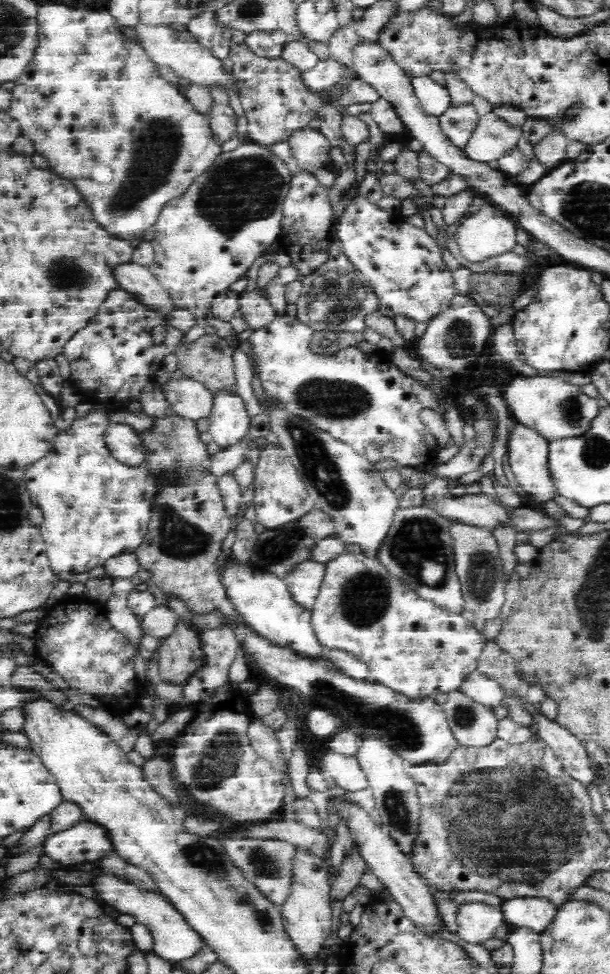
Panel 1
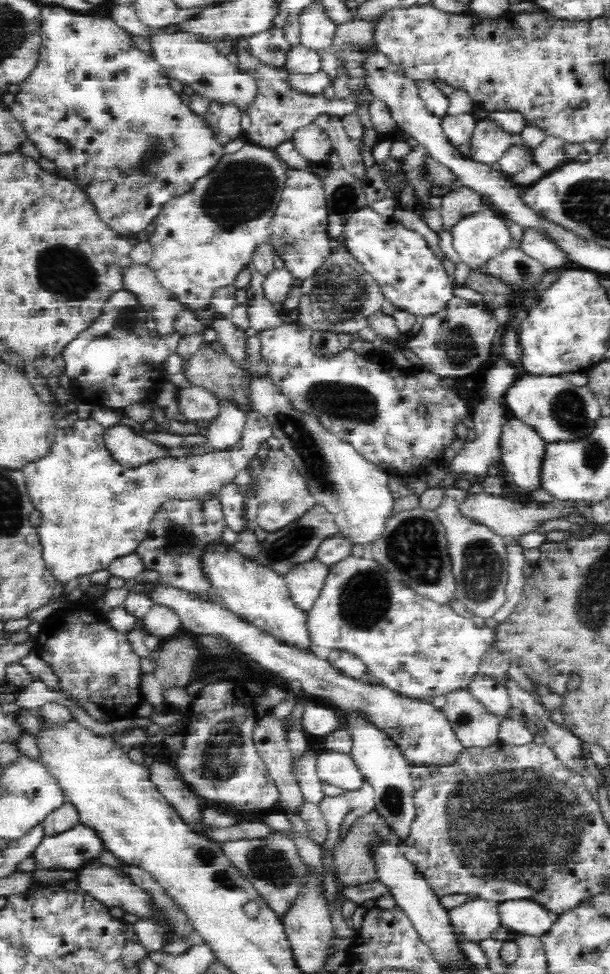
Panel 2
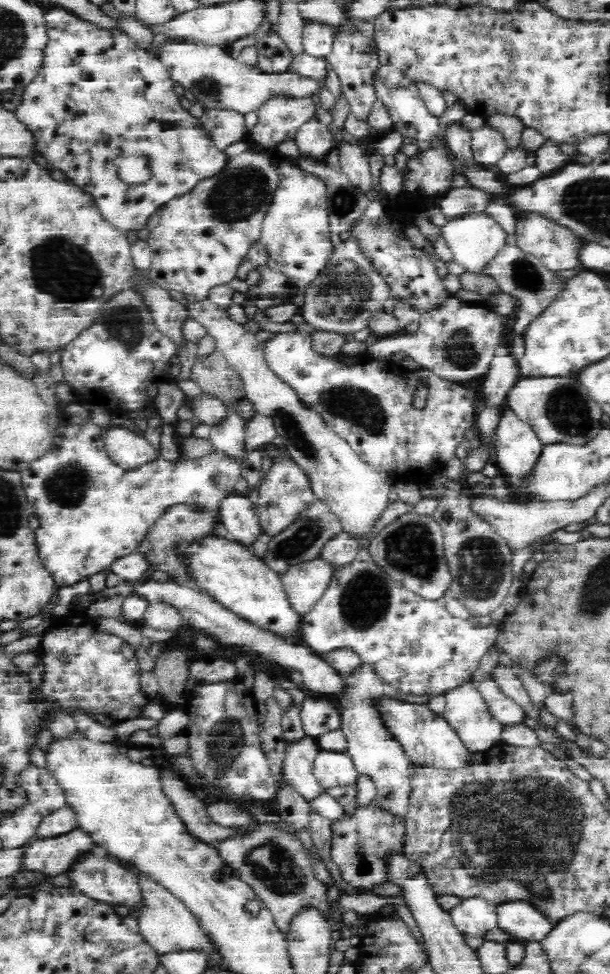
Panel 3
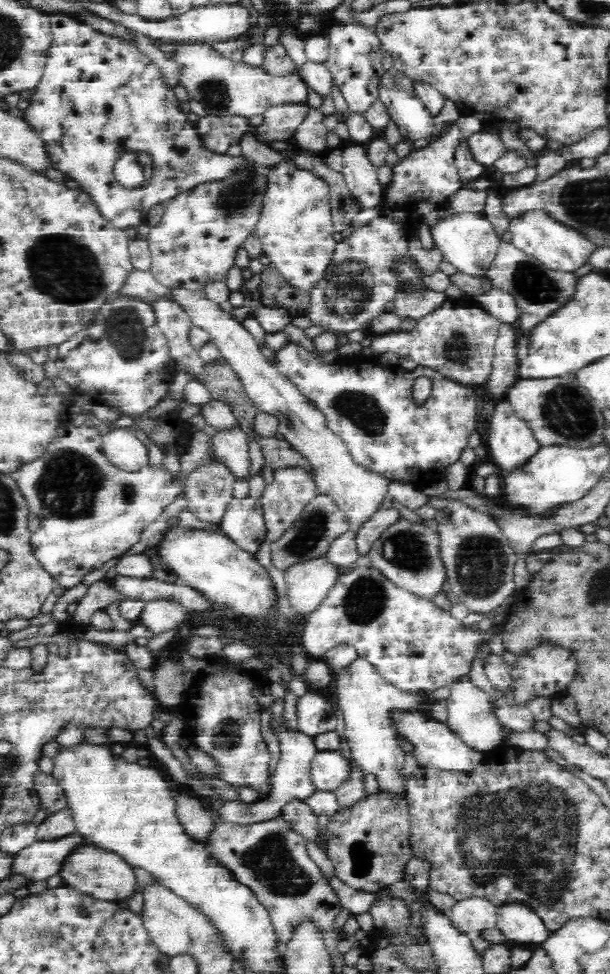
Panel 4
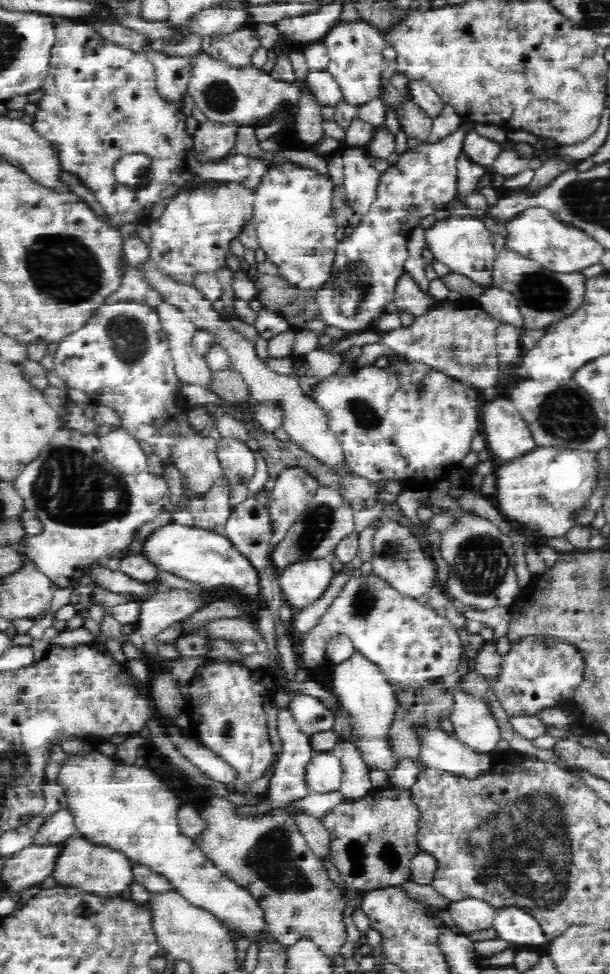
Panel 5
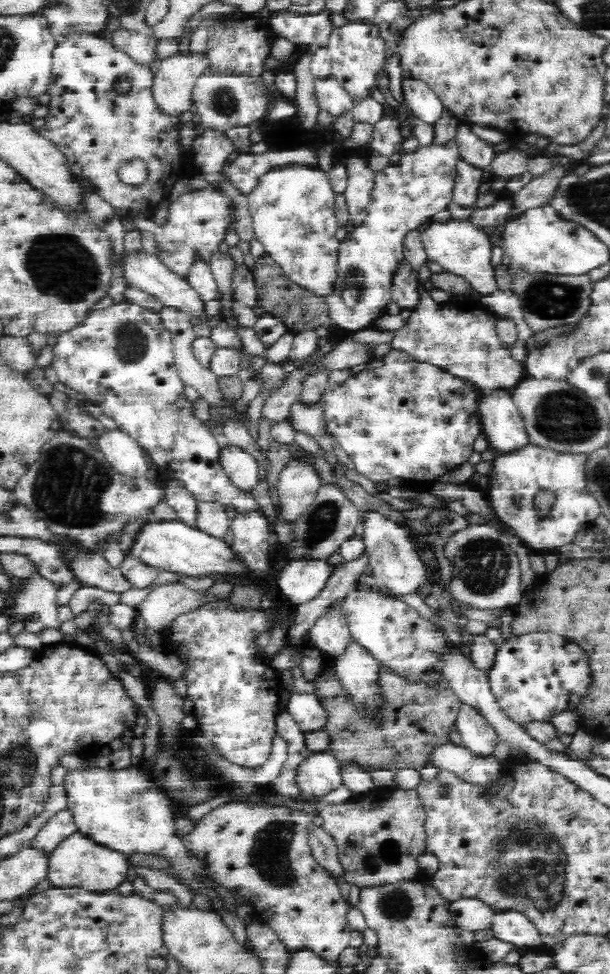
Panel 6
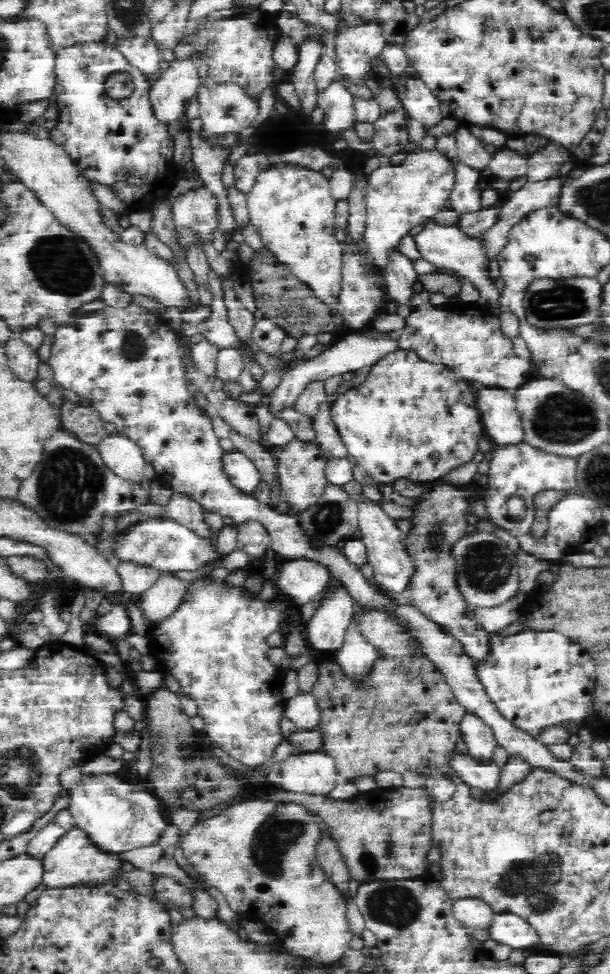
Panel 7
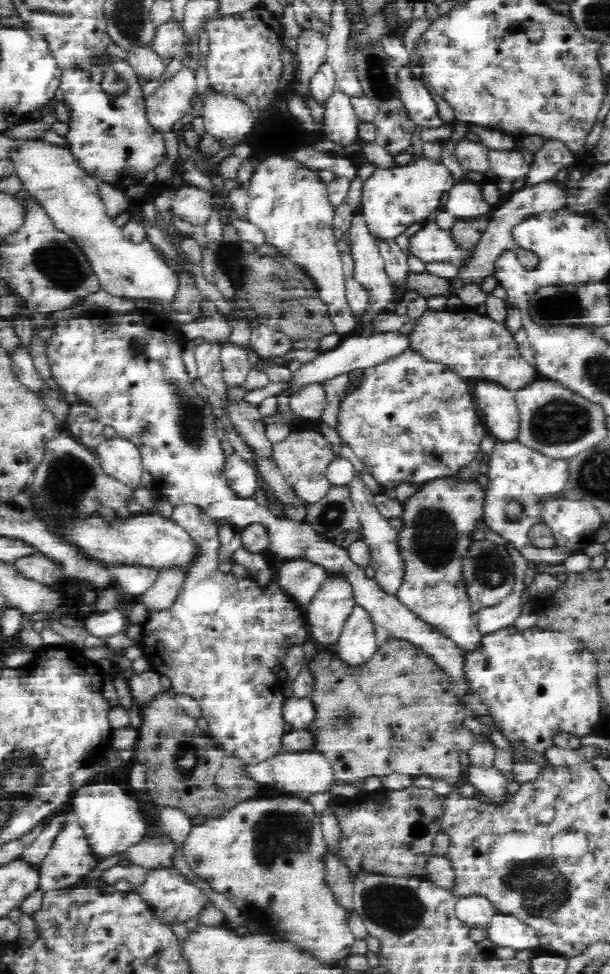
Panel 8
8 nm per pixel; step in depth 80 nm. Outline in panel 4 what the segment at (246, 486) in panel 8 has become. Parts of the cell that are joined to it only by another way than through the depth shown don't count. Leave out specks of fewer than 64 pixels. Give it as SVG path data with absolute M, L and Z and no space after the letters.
M236 423L226 430L217 430L210 438L213 456L230 467L230 471L236 475L236 480L249 476L251 464L248 454L249 437L239 423Z

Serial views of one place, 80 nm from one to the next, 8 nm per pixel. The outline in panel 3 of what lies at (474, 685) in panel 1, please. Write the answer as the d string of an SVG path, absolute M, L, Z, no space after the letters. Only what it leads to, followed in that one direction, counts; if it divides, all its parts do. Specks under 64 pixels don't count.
M487 676L474 684L477 693L484 699L490 714L502 724L522 723L526 719L524 711L514 704L498 686L498 683Z

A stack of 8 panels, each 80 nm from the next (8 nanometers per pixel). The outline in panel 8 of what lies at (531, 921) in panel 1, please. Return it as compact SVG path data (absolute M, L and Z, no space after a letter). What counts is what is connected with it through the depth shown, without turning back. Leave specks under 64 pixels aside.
M496 913L487 927L487 938L494 946L508 946L516 951L536 948L539 936L514 915Z

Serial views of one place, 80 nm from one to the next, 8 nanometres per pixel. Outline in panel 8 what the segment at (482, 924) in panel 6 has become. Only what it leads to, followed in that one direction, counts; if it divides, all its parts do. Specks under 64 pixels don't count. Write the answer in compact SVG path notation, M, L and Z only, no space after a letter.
M466 896L455 901L455 915L469 928L487 928L496 914L485 896Z

